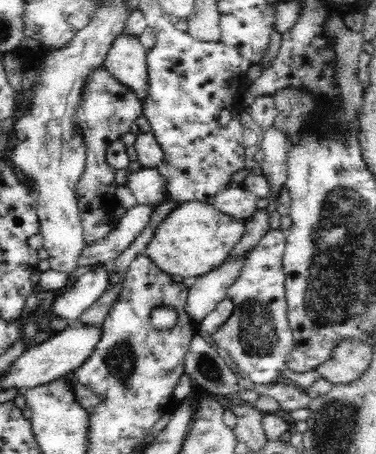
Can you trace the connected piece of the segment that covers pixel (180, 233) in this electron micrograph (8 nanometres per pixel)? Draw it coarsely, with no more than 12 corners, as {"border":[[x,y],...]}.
{"border":[[207,202],[180,204],[147,249],[168,275],[221,267],[246,222]]}

